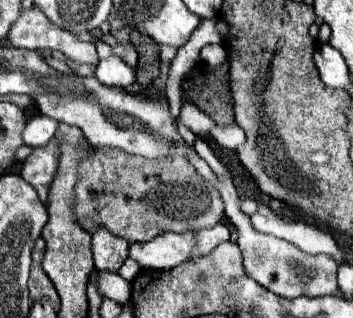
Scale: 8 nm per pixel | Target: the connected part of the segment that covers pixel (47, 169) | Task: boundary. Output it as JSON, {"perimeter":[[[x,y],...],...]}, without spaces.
{"perimeter":[[[52,138],[42,148],[34,148],[34,152],[24,160],[22,178],[34,186],[34,190],[38,192],[38,198],[44,204],[48,204],[48,192],[58,172],[58,162],[60,162],[60,140],[58,138]]]}

